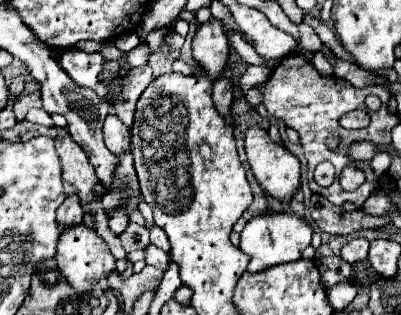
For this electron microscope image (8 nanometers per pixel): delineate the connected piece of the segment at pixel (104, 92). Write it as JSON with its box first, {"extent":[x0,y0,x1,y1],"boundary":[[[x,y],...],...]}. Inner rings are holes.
{"extent":[59,50,121,100],"boundary":[[[67,50],[61,58],[59,58],[61,68],[73,78],[73,82],[77,82],[83,88],[93,88],[101,98],[107,100],[115,100],[119,98],[119,82],[121,78],[115,78],[109,86],[99,82],[99,72],[103,70],[103,56],[101,54],[89,54],[89,52],[81,52],[81,50]]]}

